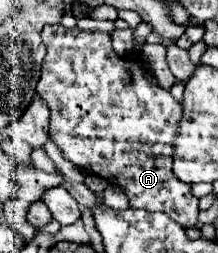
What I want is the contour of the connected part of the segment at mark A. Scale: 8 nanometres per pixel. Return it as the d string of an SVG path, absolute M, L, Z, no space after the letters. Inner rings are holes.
M62 24L46 26L42 30L42 44L46 46L46 58L42 64L42 76L36 86L36 94L50 108L50 140L60 148L62 156L82 168L86 174L100 176L110 184L118 184L128 196L130 208L144 208L150 212L166 212L174 222L184 228L192 228L198 222L198 198L190 194L190 186L174 178L174 134L178 134L178 118L182 118L182 106L170 92L162 90L154 78L134 58L120 58L112 50L108 32L68 30Z

